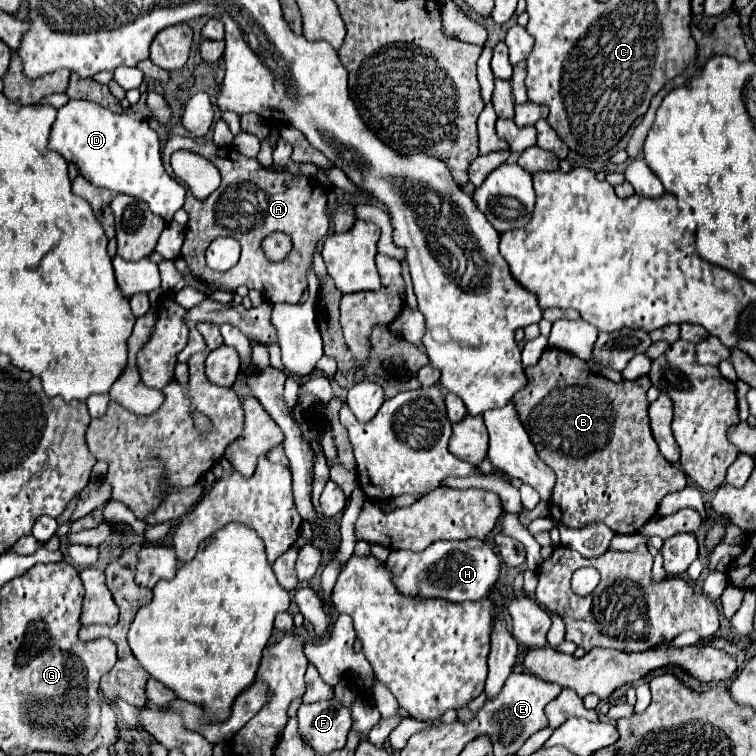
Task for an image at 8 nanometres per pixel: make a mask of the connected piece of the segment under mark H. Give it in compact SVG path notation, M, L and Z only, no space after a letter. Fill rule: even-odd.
M467 538L461 542L441 540L433 542L423 552L391 550L387 564L393 568L395 584L403 594L421 598L445 598L451 602L483 600L491 596L501 570L499 556L479 538Z

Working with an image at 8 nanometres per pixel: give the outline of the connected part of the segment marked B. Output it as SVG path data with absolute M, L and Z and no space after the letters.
M547 348L535 366L525 368L525 374L529 384L513 396L513 404L537 454L557 476L549 500L549 514L553 522L569 528L605 524L615 534L635 534L655 516L663 496L687 486L685 474L661 456L653 440L647 414L647 388L651 386L647 376L615 384L605 376L589 372L579 358L573 358L571 352L557 348Z

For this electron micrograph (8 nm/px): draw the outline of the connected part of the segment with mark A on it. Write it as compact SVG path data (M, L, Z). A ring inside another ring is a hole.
M187 136L169 138L161 152L165 170L171 176L174 174L169 160L175 150L191 150L207 156L217 166L223 178L221 186L205 200L199 200L191 192L187 192L183 208L189 214L189 222L181 256L187 262L191 274L197 280L211 284L223 292L235 292L237 286L245 284L247 288L261 292L263 298L271 304L299 302L303 290L307 288L307 272L313 268L315 246L329 230L329 216L325 214L327 190L309 176L289 174L279 168L265 168L257 160L239 154L233 146L219 148L213 142L193 140ZM285 184L289 184L289 188ZM275 230L289 234L293 240L293 252L289 254L287 262L269 262L261 252L263 236ZM217 236L231 236L241 244L241 258L229 272L215 272L205 264L205 248Z

